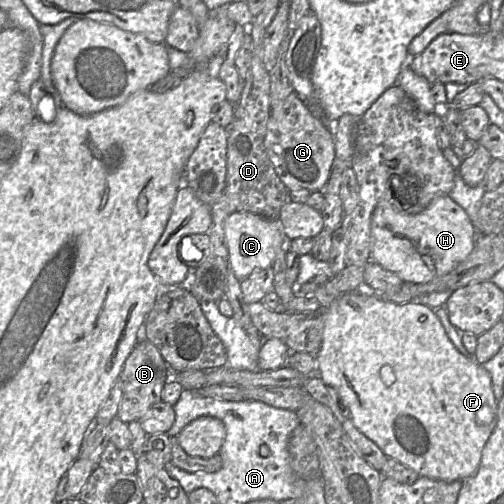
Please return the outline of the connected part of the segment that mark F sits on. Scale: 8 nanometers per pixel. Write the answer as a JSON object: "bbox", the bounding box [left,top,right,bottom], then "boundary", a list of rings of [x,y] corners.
{"bbox":[316,291,498,482],"boundary":[[[358,291],[349,292],[338,297],[326,309],[322,310],[324,318],[324,334],[322,346],[316,354],[316,374],[331,387],[346,408],[347,417],[366,437],[371,439],[388,458],[396,459],[414,470],[420,477],[452,482],[463,480],[473,475],[481,461],[482,451],[498,422],[497,400],[494,397],[491,377],[473,356],[461,354],[449,339],[446,331],[435,315],[434,309],[419,303],[395,303]]]}

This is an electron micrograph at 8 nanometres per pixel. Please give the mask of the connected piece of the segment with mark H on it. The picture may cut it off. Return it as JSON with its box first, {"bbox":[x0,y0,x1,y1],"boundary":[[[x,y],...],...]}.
{"bbox":[371,195,477,283],"boundary":[[[449,195],[435,197],[429,206],[418,214],[396,211],[387,201],[379,201],[371,218],[371,260],[397,275],[403,282],[428,283],[456,268],[472,252],[477,230],[465,210]]]}

